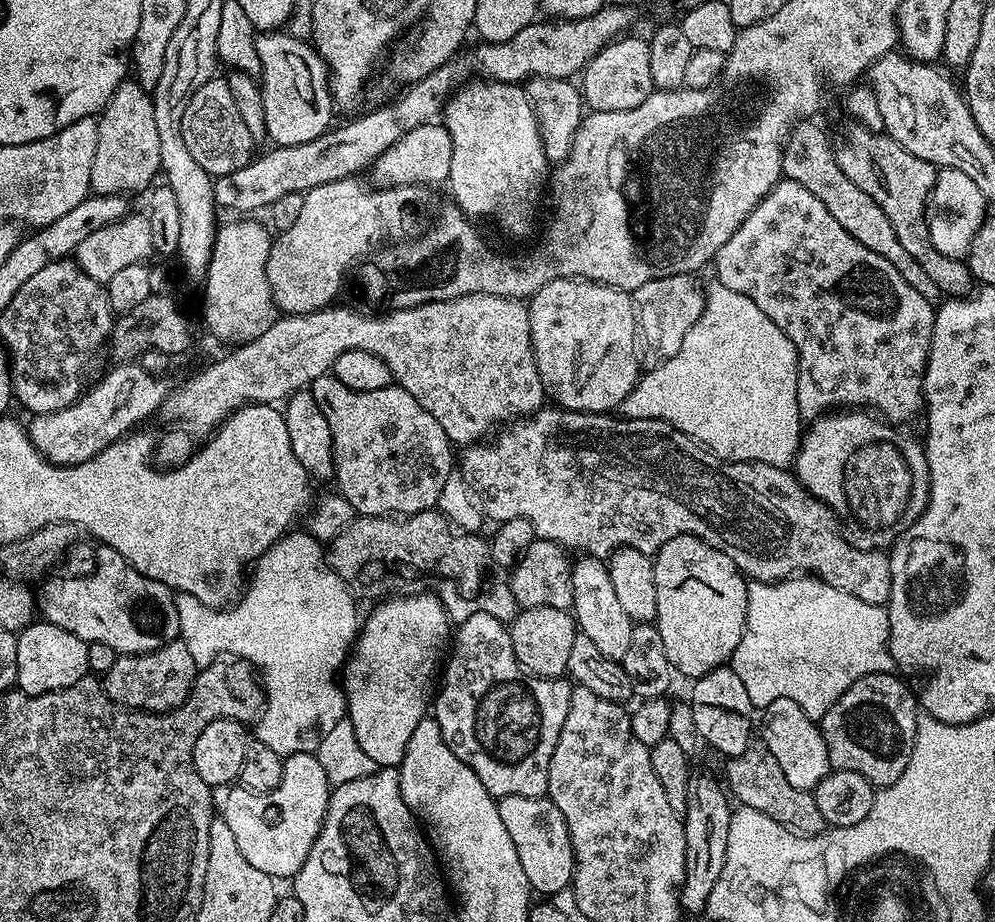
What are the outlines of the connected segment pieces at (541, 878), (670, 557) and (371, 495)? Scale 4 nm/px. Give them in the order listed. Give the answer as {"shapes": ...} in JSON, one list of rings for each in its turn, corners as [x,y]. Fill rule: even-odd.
{"shapes":[[[[501,796],[498,803],[510,842],[514,842],[514,850],[518,850],[518,862],[522,862],[522,870],[526,870],[529,889],[533,893],[541,892],[544,895],[541,897],[551,898],[558,890],[569,887],[576,855],[562,810],[558,810],[552,800],[539,796]]],[[[697,536],[670,538],[670,542],[659,545],[652,565],[654,590],[658,590],[654,623],[662,634],[669,664],[689,678],[725,667],[738,650],[746,626],[749,581],[740,567]]],[[[334,375],[319,376],[310,391],[330,426],[333,439],[333,470],[335,491],[352,507],[356,516],[413,516],[435,509],[440,502],[446,478],[454,474],[454,445],[446,430],[434,422],[434,414],[425,410],[406,389],[389,386],[382,390],[355,392]]]]}

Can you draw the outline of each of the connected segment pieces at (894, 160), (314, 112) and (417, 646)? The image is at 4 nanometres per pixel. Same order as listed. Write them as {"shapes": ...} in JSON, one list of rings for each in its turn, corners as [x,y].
{"shapes":[[[[855,122],[849,125],[844,132],[845,140],[834,148],[842,174],[846,174],[846,178],[850,178],[858,190],[866,190],[866,194],[870,194],[870,198],[882,206],[886,218],[890,218],[890,226],[894,226],[894,234],[898,234],[898,242],[902,242],[904,249],[918,261],[918,266],[926,270],[928,277],[940,287],[945,297],[963,298],[969,295],[973,291],[974,281],[967,263],[934,250],[934,242],[930,242],[926,213],[928,195],[936,181],[936,165],[910,154],[910,150],[884,132],[871,132]]],[[[273,30],[256,37],[264,131],[273,145],[282,148],[314,142],[314,138],[329,131],[334,124],[334,101],[327,64],[307,39],[299,40],[286,33],[284,30]]],[[[425,593],[426,594],[420,594],[418,596],[402,596],[400,598],[398,598],[399,596],[390,596],[379,601],[377,603],[379,605],[365,618],[365,620],[363,617],[362,623],[358,628],[358,635],[342,665],[342,687],[344,689],[346,719],[353,724],[354,737],[358,740],[358,746],[360,746],[363,753],[365,753],[367,757],[372,758],[380,768],[396,768],[402,763],[406,744],[410,741],[410,734],[412,734],[414,730],[417,729],[418,724],[429,715],[430,701],[434,696],[434,685],[438,680],[438,669],[441,667],[442,657],[445,655],[446,645],[450,640],[450,628],[448,632],[450,621],[447,610],[442,606],[440,600],[437,599],[435,593]]]]}

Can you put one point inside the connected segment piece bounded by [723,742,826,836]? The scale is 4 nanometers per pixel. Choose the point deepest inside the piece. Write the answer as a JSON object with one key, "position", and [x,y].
{"position":[754,776]}

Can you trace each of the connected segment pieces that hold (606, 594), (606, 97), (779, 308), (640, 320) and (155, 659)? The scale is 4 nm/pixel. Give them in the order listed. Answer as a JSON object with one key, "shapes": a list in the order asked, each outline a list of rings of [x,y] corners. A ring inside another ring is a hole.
{"shapes":[[[[584,556],[572,564],[572,607],[570,609],[579,635],[590,638],[602,654],[611,660],[623,661],[626,650],[630,650],[630,634],[634,622],[630,614],[620,605],[619,599],[610,582],[608,565],[596,556]]],[[[625,34],[607,44],[582,69],[578,87],[582,93],[583,103],[591,111],[634,110],[634,106],[642,106],[642,102],[646,102],[648,95],[654,91],[650,78],[650,46],[648,40],[644,38],[639,40],[638,37],[632,35]]],[[[785,179],[774,185],[760,199],[756,209],[744,219],[742,226],[738,226],[738,230],[734,230],[734,234],[730,234],[728,241],[718,250],[715,268],[715,279],[722,286],[730,286],[730,290],[746,294],[746,298],[750,298],[750,302],[754,302],[758,310],[762,310],[762,314],[766,314],[766,318],[770,318],[770,322],[774,322],[774,326],[778,326],[778,330],[782,330],[782,334],[786,334],[786,338],[794,342],[798,358],[798,410],[801,421],[811,422],[833,410],[875,410],[889,421],[900,422],[896,420],[925,407],[924,371],[932,337],[933,305],[922,298],[922,294],[918,294],[918,290],[914,290],[914,286],[910,286],[910,282],[906,282],[906,278],[902,278],[902,274],[898,274],[898,270],[894,270],[894,266],[890,266],[886,258],[882,258],[874,250],[866,250],[866,246],[862,246],[858,238],[846,234],[843,226],[830,215],[830,210],[826,210],[826,206],[822,206],[822,202],[818,202],[818,198],[814,198],[814,194],[806,190],[806,186],[798,186],[798,182]]],[[[692,274],[654,278],[654,282],[646,282],[630,294],[632,305],[636,308],[636,323],[641,329],[648,328],[660,360],[669,360],[674,358],[674,354],[678,354],[682,338],[690,334],[690,326],[694,326],[694,322],[698,322],[702,314],[705,289],[702,284],[700,288],[696,279],[697,277]]],[[[177,638],[153,652],[117,655],[114,666],[103,673],[102,683],[104,693],[121,708],[137,712],[169,712],[186,702],[197,671],[190,650],[186,650],[183,639]]]]}

